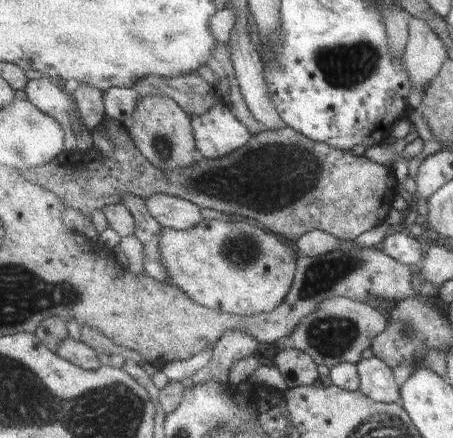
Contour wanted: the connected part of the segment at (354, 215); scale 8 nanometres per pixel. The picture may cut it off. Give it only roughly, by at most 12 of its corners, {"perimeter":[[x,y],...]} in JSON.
{"perimeter":[[125,125],[29,181],[89,213],[169,194],[295,243],[387,221],[391,167],[266,129],[162,170]]}

